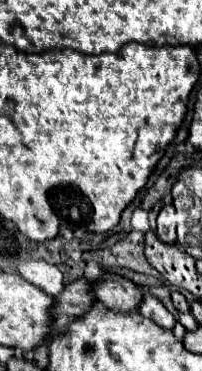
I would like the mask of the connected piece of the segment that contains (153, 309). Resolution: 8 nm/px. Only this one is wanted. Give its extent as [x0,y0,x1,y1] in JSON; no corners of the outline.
[139,293,175,329]

